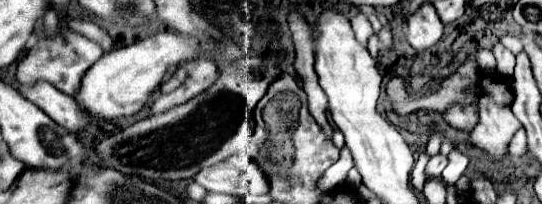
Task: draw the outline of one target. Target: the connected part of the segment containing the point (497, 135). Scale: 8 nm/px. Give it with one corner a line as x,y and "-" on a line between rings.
481,96
477,100
477,112
477,126
471,134
467,134
465,142
495,158
507,156
507,144
513,138
513,132
521,128
521,122
509,106
499,106
489,96

